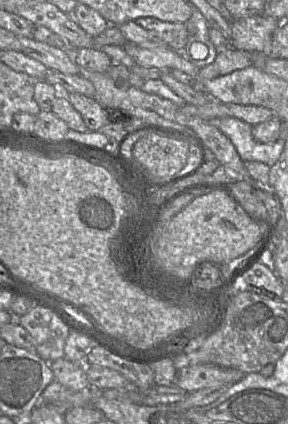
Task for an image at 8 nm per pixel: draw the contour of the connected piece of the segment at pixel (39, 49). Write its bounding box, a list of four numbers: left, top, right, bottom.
[19,37,80,74]

